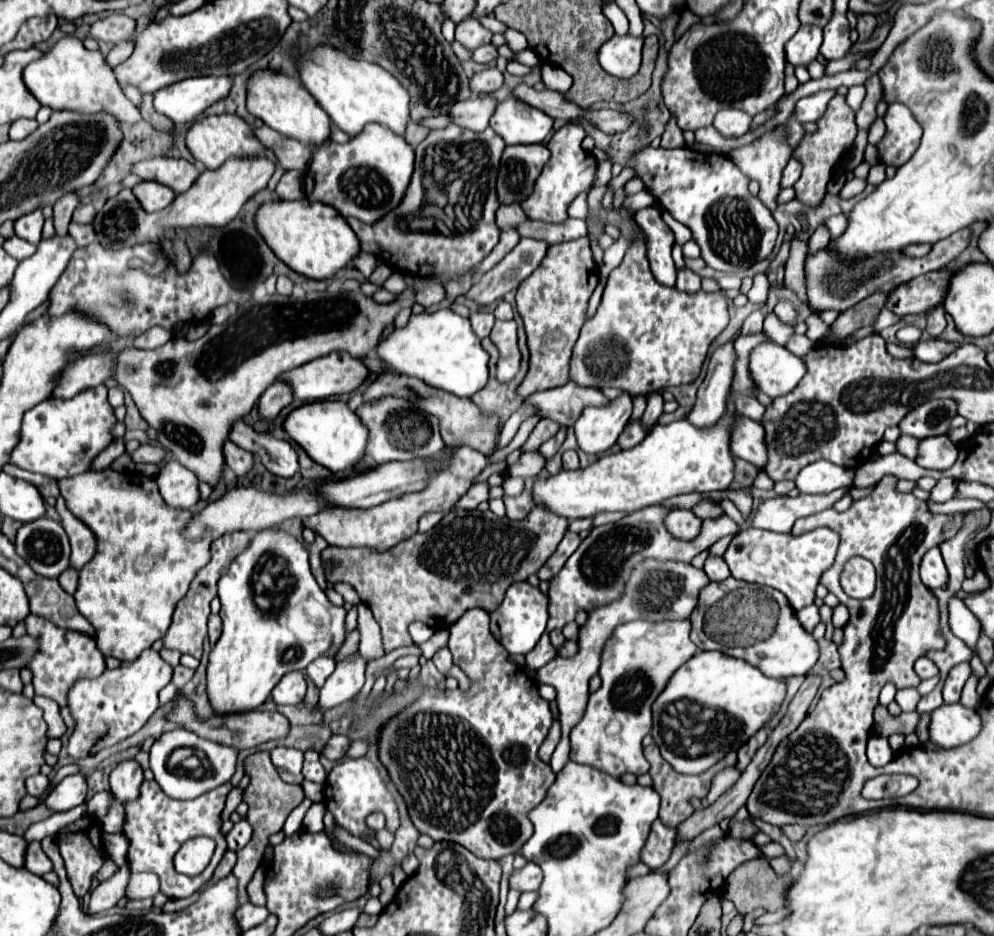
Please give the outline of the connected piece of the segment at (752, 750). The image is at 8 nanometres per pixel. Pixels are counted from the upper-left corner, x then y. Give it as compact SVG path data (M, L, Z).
M764 727L764 729L758 731L748 743L744 743L744 745L738 749L738 763L736 763L736 769L738 769L740 773L748 767L748 763L750 763L752 757L756 755L756 751L766 743L766 737L768 737L768 731L766 731L766 727Z

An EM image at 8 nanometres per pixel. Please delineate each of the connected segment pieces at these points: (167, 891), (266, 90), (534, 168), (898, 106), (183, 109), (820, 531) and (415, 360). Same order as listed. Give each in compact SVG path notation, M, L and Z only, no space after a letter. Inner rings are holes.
M144 781L140 787L140 797L132 803L126 803L126 823L124 823L124 835L130 839L130 849L128 849L128 863L132 867L132 871L150 871L156 873L160 877L160 891L168 897L168 899L182 899L182 897L190 897L192 893L196 893L204 883L208 883L212 879L212 873L216 869L216 865L220 863L222 855L226 853L226 839L220 831L222 827L222 819L220 813L224 809L224 801L228 791L232 789L230 783L224 783L204 795L200 795L198 799L170 799L156 781ZM192 837L212 837L216 841L216 851L214 857L210 861L210 865L196 877L186 877L176 873L174 869L174 855L180 849L180 845Z
M258 71L248 81L248 111L262 119L268 127L282 133L284 137L298 139L304 145L314 145L316 149L330 145L330 117L316 103L316 99L296 81L286 75L278 75L274 71Z
M542 143L538 145L510 145L504 149L496 193L500 205L522 203L534 191L534 183L542 173L544 165L550 161L550 149Z
M892 103L884 115L884 123L888 127L884 139L878 143L880 157L886 165L904 165L912 153L916 151L922 127L914 121L912 111L902 103Z
M194 77L172 83L154 93L158 113L170 117L176 125L190 123L206 107L226 97L232 87L230 77Z
M818 527L804 535L792 535L792 533L780 535L774 531L752 529L734 535L722 559L730 567L734 579L774 587L788 597L792 609L800 611L802 607L814 603L820 575L828 567L832 567L836 551L838 551L838 533L830 531L828 527Z
M450 309L412 315L406 327L394 329L394 333L378 343L376 353L394 371L418 377L424 383L430 383L458 397L472 397L488 381L490 355L484 351L480 339L474 337L470 321Z

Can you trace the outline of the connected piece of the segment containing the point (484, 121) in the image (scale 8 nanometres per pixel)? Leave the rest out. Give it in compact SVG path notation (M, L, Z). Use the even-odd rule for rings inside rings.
M474 95L466 101L454 103L450 115L456 125L468 127L472 131L484 131L488 127L488 121L492 113L498 107L498 99L492 95Z

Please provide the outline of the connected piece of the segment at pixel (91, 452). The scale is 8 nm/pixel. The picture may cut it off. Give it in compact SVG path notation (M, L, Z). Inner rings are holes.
M98 385L72 399L50 397L28 409L22 417L20 443L14 447L10 463L26 471L44 473L52 479L74 477L88 471L90 461L112 441L110 427L116 423L116 417L106 399L106 391L106 385Z

